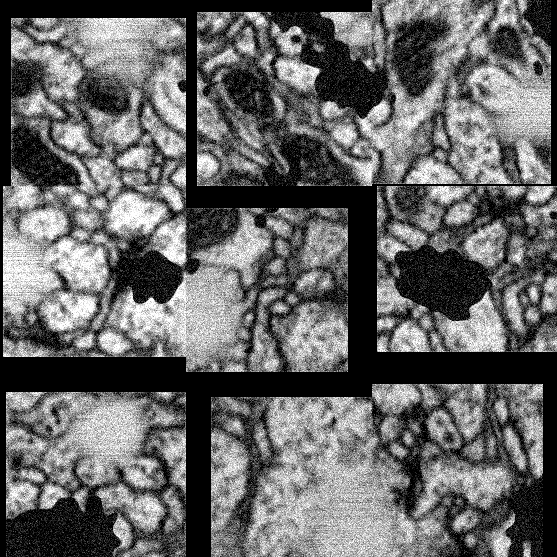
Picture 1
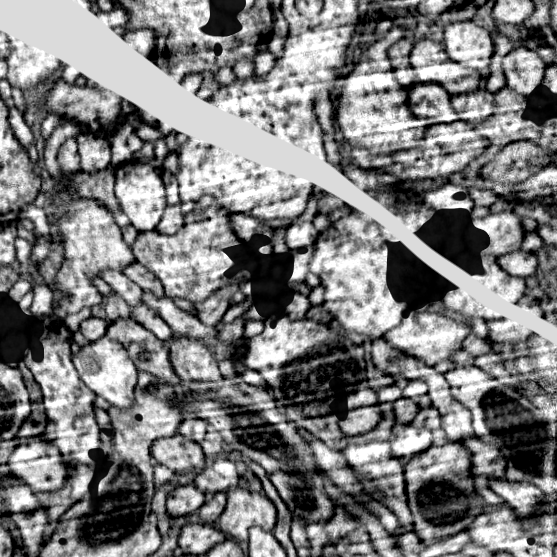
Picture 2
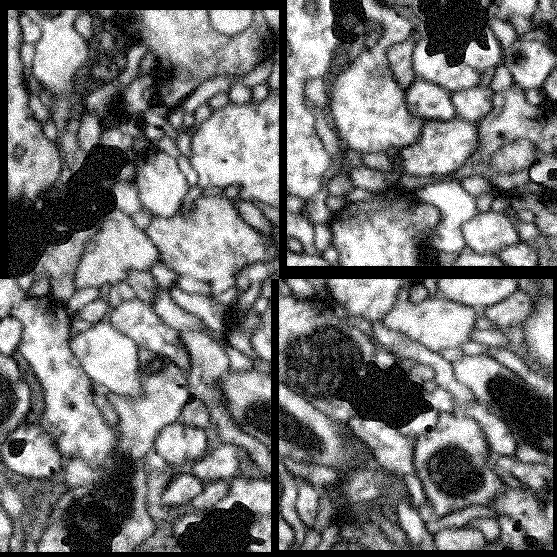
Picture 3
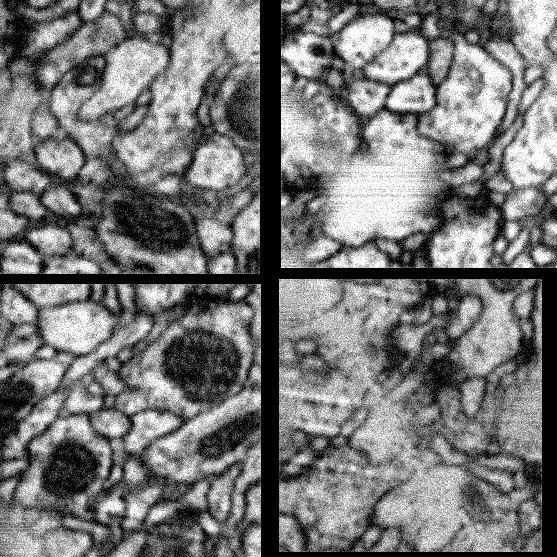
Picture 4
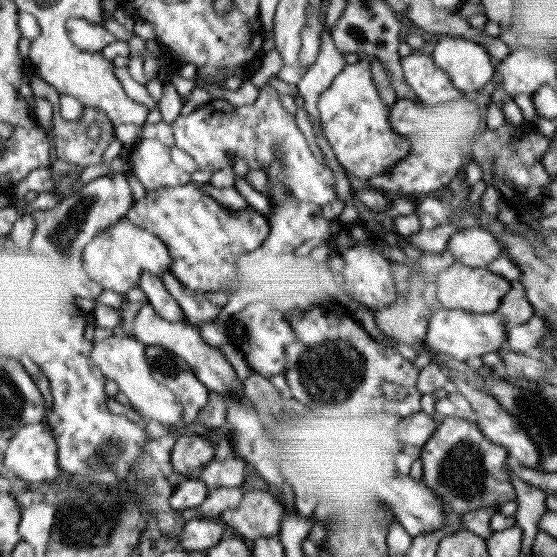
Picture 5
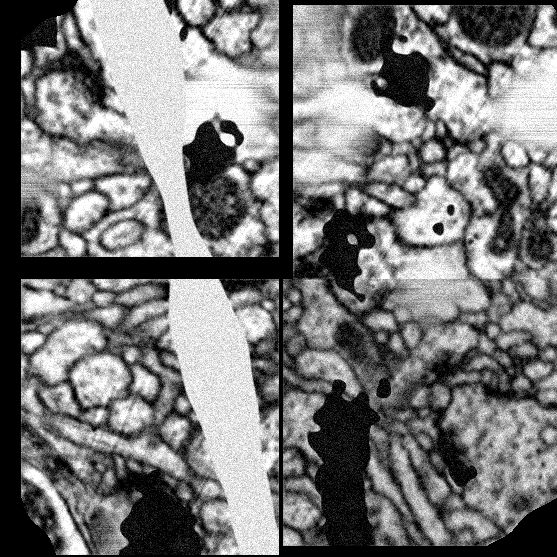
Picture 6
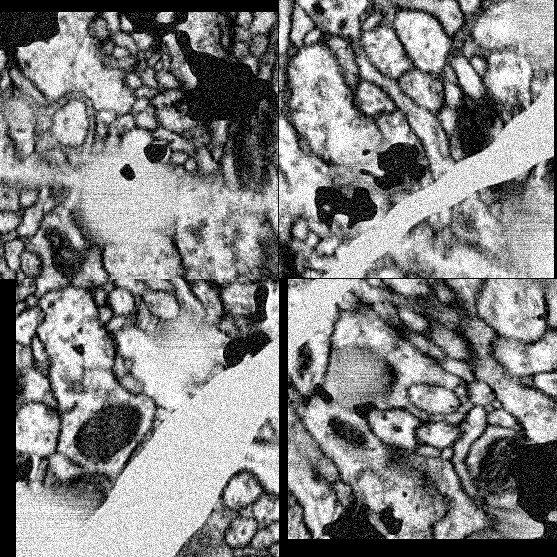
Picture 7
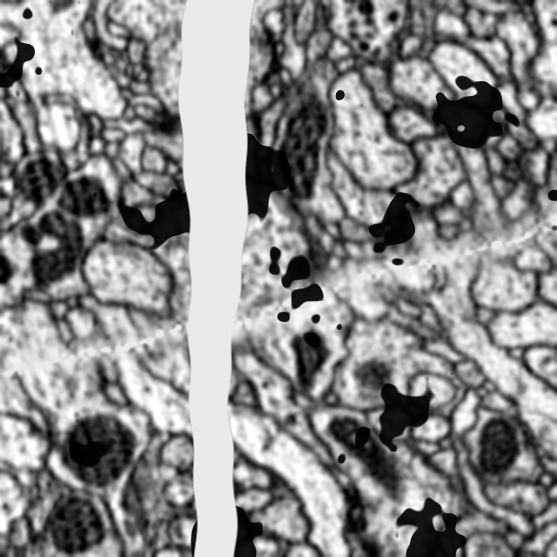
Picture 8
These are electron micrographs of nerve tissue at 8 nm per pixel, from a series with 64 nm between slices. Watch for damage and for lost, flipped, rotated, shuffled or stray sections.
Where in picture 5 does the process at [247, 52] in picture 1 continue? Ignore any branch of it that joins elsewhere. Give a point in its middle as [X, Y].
[305, 490]

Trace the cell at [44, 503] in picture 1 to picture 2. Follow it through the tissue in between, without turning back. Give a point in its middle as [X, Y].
[524, 69]

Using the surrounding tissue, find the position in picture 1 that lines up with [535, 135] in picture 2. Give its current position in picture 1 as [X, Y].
[39, 442]

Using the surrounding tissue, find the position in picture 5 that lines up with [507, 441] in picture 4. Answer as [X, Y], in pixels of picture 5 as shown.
[41, 159]

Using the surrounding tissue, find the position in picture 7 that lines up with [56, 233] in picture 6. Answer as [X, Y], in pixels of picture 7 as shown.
[482, 435]

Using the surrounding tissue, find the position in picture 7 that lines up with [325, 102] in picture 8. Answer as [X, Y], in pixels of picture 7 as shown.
[283, 76]

